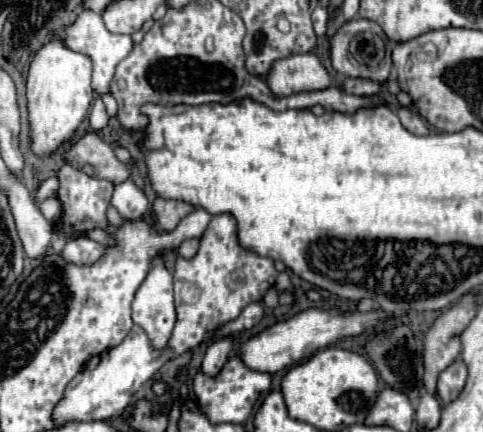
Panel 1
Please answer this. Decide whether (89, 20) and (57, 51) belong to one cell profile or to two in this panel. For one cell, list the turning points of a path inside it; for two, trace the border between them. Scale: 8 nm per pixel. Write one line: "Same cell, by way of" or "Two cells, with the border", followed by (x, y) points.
Two cells, with the border (64, 33), (66, 45), (71, 50), (76, 50), (78, 53), (85, 53), (92, 60), (93, 73), (91, 76), (91, 84), (94, 88), (96, 96)

